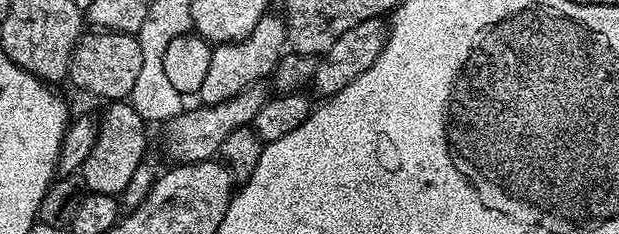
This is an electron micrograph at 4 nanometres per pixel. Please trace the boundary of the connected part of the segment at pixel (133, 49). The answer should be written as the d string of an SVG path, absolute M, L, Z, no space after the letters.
M92 30L76 41L68 63L68 80L103 102L124 102L134 90L142 66L142 47L133 33Z

